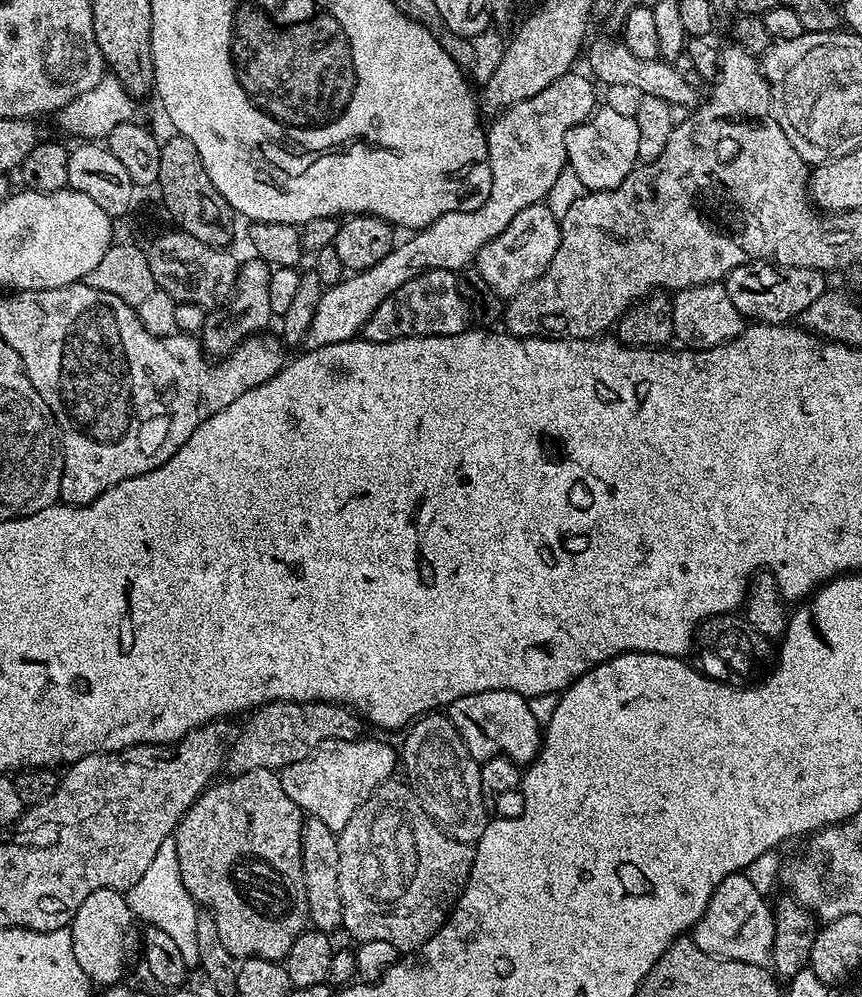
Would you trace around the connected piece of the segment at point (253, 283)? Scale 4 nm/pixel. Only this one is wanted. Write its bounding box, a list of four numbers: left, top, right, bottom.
[202,258,274,358]

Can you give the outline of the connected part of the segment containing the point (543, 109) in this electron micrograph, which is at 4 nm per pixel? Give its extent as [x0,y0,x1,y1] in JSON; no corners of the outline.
[306,70,598,347]

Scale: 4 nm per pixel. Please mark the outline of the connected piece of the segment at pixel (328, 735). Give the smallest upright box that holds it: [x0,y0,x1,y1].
[226,700,362,774]

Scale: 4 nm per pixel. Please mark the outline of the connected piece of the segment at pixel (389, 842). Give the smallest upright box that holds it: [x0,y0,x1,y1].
[338,778,475,954]

